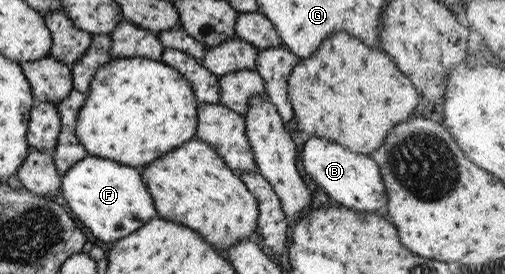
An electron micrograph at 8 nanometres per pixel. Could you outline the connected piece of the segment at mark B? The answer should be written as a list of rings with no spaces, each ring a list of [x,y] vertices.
[[[310,136],[301,153],[306,174],[332,201],[356,211],[382,212],[380,209],[384,209],[387,195],[378,166],[371,156],[351,152],[335,141],[318,136]]]

